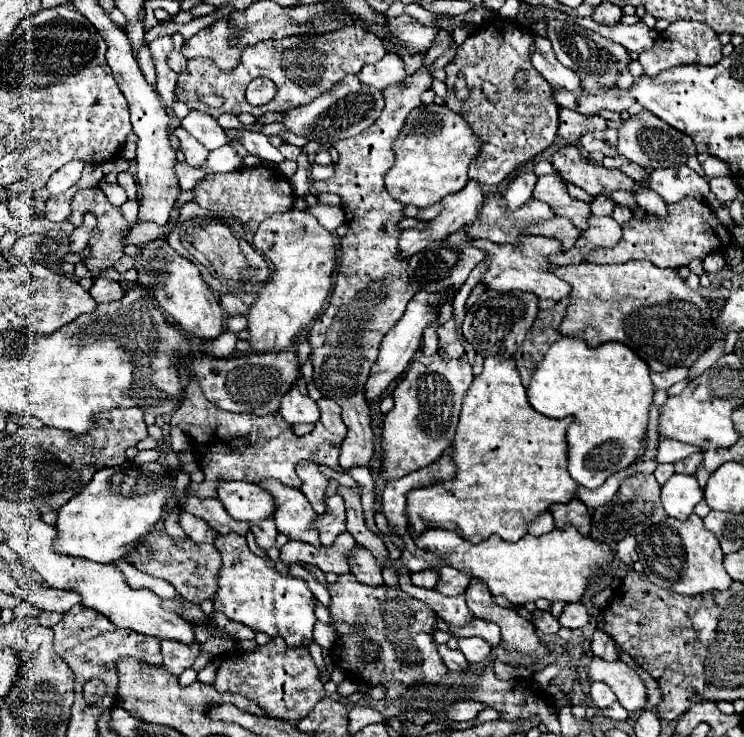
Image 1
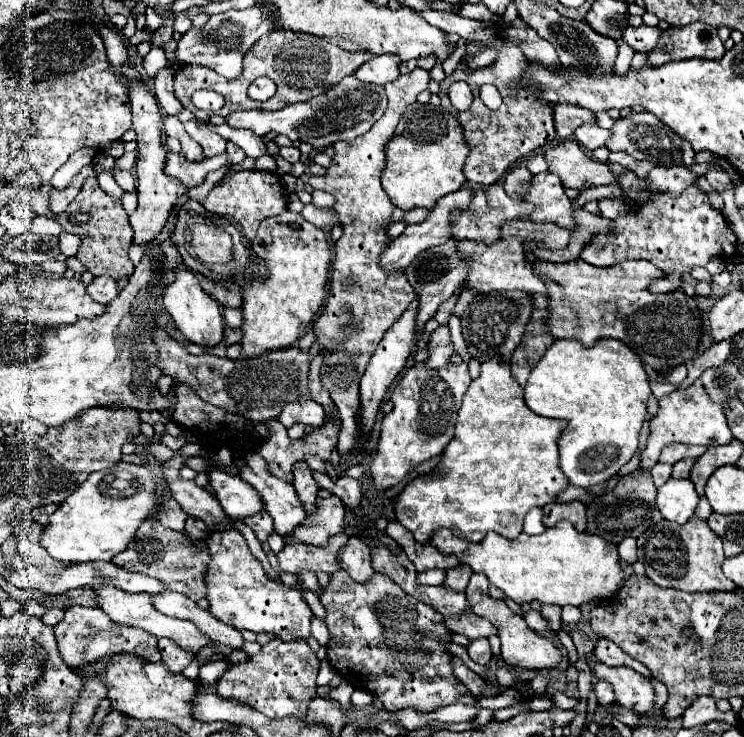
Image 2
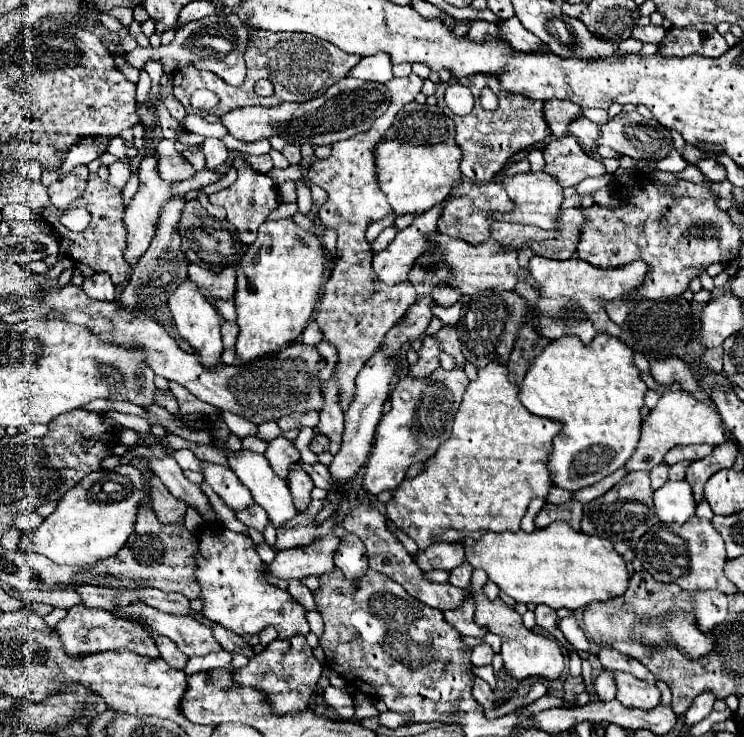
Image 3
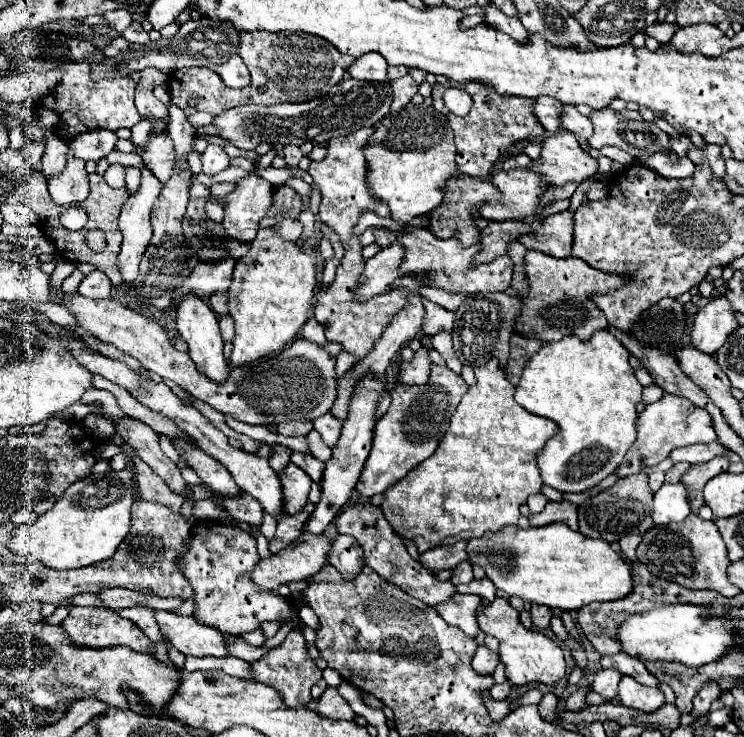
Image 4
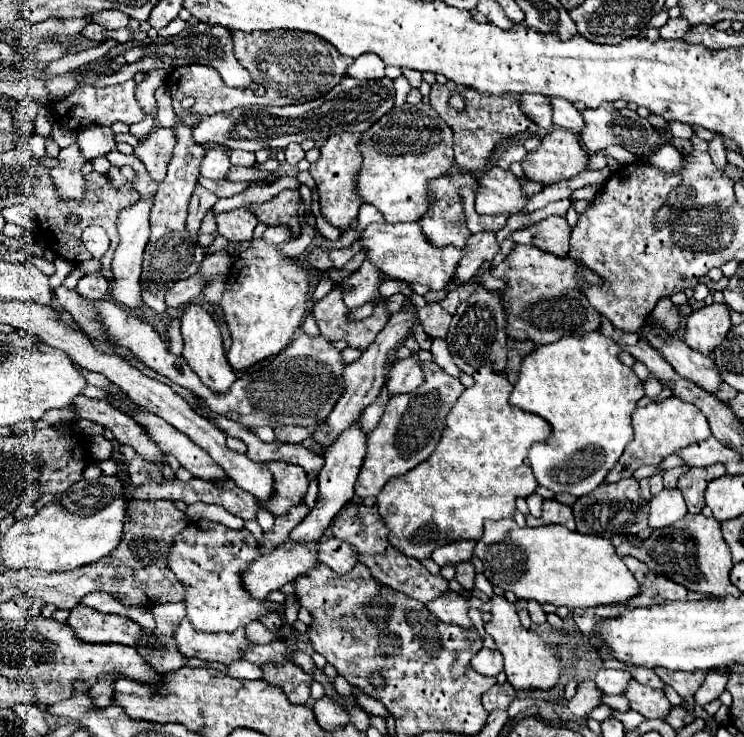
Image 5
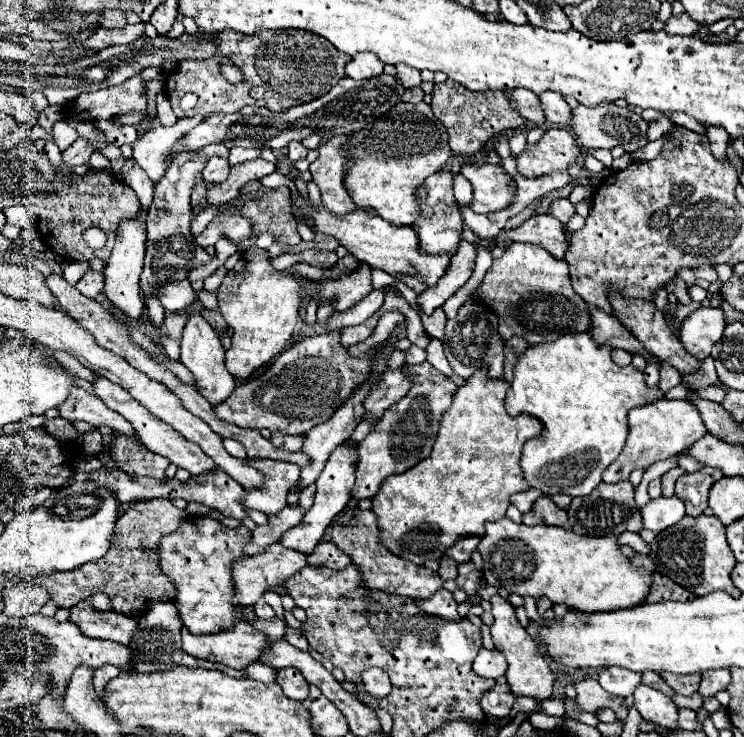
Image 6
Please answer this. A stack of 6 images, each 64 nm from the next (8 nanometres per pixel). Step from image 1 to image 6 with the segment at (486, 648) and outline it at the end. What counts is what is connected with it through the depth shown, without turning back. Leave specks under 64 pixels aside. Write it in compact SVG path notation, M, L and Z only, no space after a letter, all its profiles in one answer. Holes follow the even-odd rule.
M480 648L476 660L474 660L474 672L482 678L500 678L504 676L508 670L508 664L506 664L506 658L498 652L498 650L486 650L486 648Z

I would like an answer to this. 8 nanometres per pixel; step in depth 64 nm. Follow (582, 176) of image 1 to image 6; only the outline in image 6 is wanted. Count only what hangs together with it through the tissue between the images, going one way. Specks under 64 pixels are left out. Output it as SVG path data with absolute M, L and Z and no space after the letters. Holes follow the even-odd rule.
M550 128L536 144L526 144L526 150L518 154L516 168L526 178L536 178L552 170L566 170L576 164L580 148L568 130Z

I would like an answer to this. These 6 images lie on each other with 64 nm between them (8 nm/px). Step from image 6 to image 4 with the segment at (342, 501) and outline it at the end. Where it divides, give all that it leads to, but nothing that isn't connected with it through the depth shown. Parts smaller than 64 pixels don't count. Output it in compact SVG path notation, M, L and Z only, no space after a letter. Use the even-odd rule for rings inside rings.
M366 378L360 382L360 388L356 390L354 398L352 398L352 404L350 404L350 412L348 412L348 418L342 426L342 434L340 434L340 440L336 444L336 448L332 450L332 456L330 460L326 462L326 470L324 470L324 476L322 476L322 482L320 482L320 488L322 488L322 494L320 494L320 502L316 504L316 510L312 512L310 520L304 524L304 532L310 532L310 534L322 534L324 528L336 518L336 514L340 512L340 508L350 500L352 496L352 490L358 482L358 476L364 468L364 462L370 454L370 446L372 446L372 430L374 430L374 424L376 424L376 416L374 416L374 410L376 410L376 404L378 404L378 398L380 398L380 392L384 390L386 382L384 378Z

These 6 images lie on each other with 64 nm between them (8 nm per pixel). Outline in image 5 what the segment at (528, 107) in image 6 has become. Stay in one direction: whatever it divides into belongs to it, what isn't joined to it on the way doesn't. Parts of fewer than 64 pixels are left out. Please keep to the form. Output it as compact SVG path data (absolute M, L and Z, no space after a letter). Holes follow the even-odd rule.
M520 94L520 108L540 128L544 128L544 130L554 128L550 100L546 96L542 96L542 94Z

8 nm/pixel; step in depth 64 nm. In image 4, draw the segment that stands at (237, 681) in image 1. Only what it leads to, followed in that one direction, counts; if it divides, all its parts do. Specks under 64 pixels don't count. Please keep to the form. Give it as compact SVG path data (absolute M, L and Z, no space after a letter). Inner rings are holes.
M292 630L286 640L272 648L262 660L252 664L252 674L258 682L264 682L272 688L276 688L282 694L282 700L286 706L294 708L294 706L306 706L312 698L310 698L310 688L322 678L322 672L316 668L314 660L308 656L306 650L306 640L302 636L300 630Z

